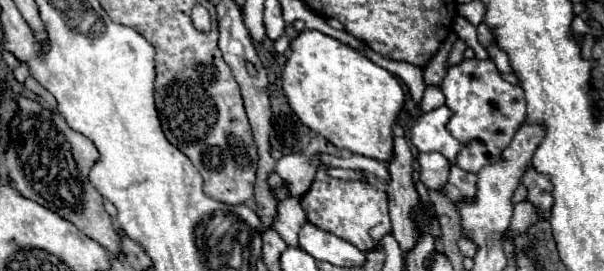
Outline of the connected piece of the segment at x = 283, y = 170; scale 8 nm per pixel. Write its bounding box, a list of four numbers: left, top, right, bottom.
[276,155,320,199]

